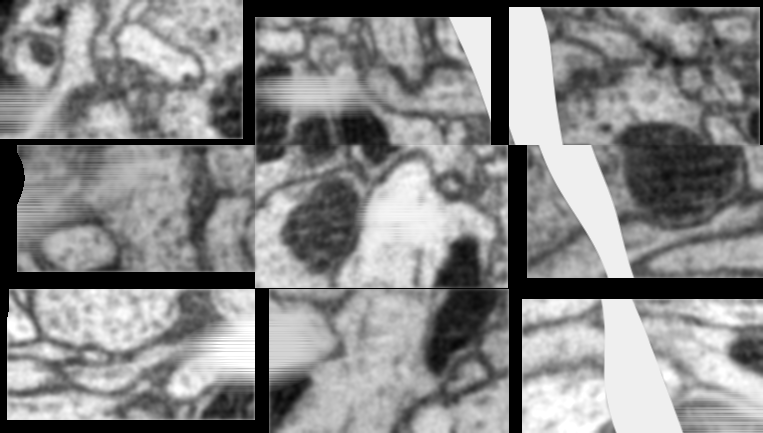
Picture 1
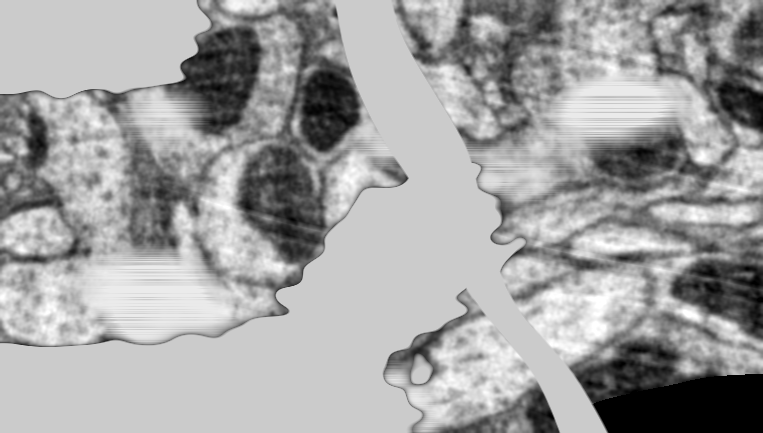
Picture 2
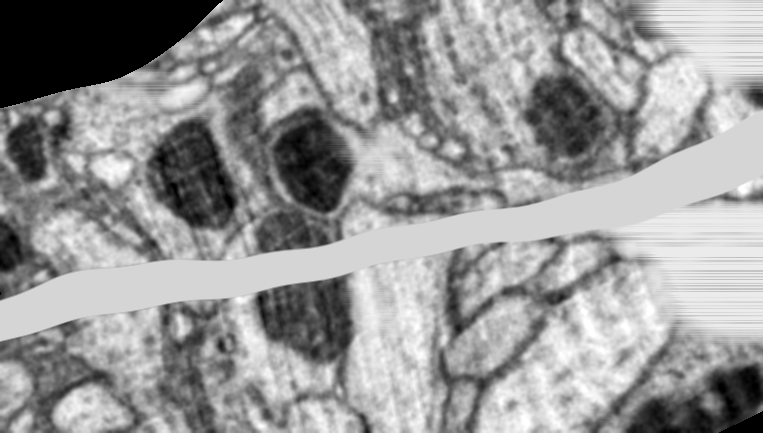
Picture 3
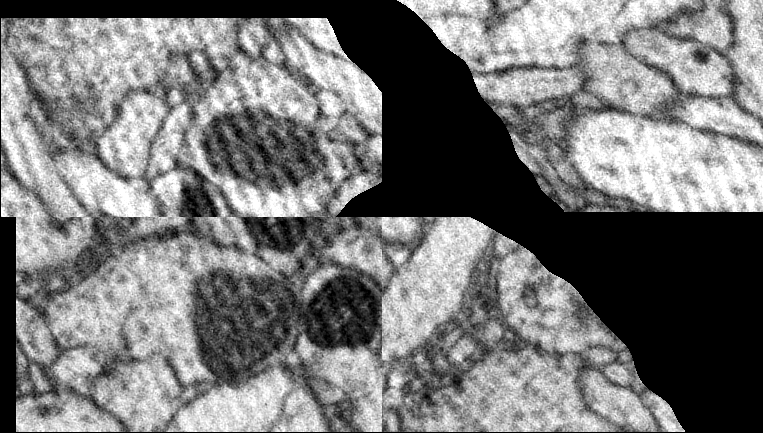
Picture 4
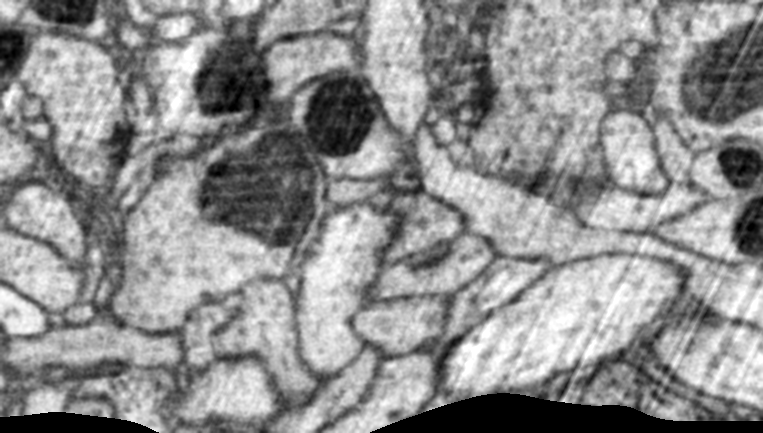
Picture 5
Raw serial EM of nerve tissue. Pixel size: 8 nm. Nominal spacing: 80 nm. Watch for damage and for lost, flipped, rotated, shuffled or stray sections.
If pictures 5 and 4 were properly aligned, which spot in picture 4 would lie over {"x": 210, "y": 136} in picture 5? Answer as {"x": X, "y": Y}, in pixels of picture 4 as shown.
{"x": 231, "y": 238}

